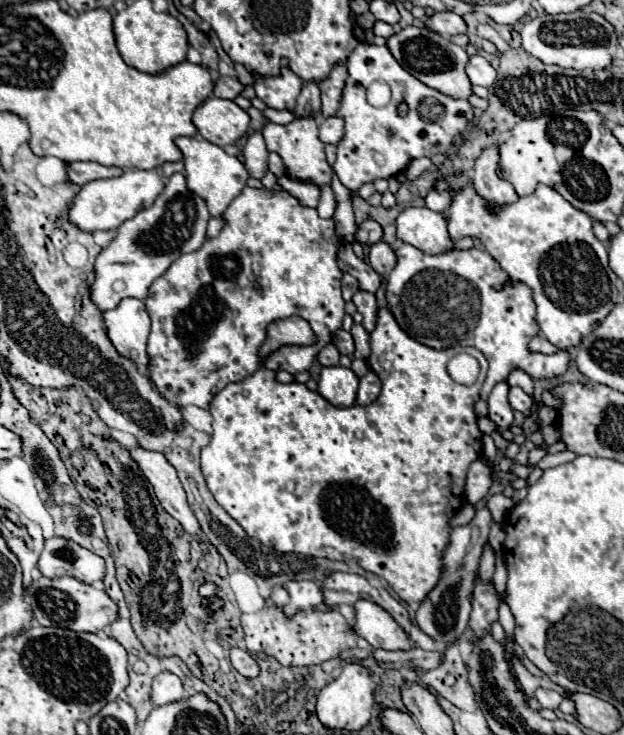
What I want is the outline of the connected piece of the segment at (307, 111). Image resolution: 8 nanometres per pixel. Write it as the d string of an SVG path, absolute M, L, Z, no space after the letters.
M304 82L298 106L294 108L300 116L316 116L320 114L320 86L318 82Z

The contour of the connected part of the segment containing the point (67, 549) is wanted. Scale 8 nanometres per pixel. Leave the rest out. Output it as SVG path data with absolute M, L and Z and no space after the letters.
M54 536L44 544L38 570L48 578L72 576L86 584L98 584L104 578L104 560L72 540Z

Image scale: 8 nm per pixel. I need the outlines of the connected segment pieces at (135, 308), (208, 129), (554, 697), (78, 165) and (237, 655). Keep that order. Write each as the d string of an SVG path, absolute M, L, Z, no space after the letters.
M124 298L114 310L102 312L102 320L118 354L148 372L150 356L146 352L146 338L150 332L150 316L144 302L138 298Z
M210 96L194 110L192 122L204 140L224 148L246 134L250 116L232 100Z
M544 688L536 690L536 698L544 708L550 708L550 710L556 710L558 704L562 702L562 696L556 690L544 690Z
M70 162L70 164L66 166L66 174L68 174L70 182L82 186L82 184L86 184L88 180L120 176L122 170L120 170L120 168L106 168L106 166L96 164L96 162Z
M232 648L230 650L230 660L232 660L232 666L246 678L254 678L260 668L258 668L258 662L242 648Z

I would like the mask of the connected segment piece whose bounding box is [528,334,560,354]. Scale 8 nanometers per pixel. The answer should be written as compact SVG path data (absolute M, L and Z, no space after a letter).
M538 334L536 338L530 340L530 352L544 352L544 354L554 354L554 352L560 352L554 344L550 344L542 334Z

